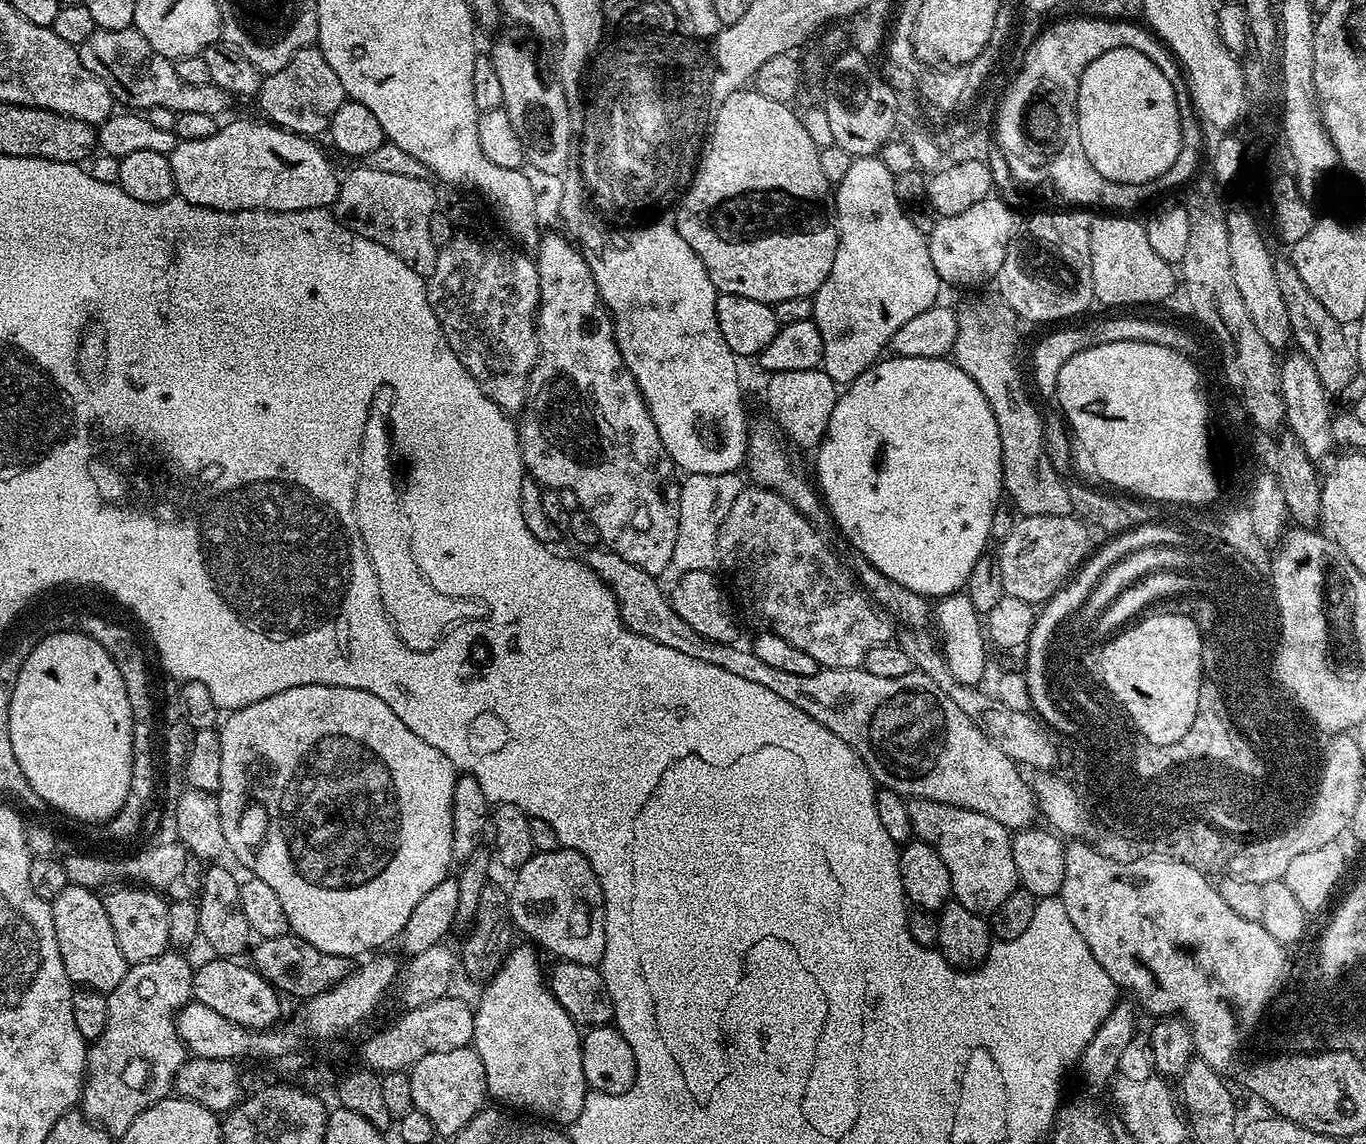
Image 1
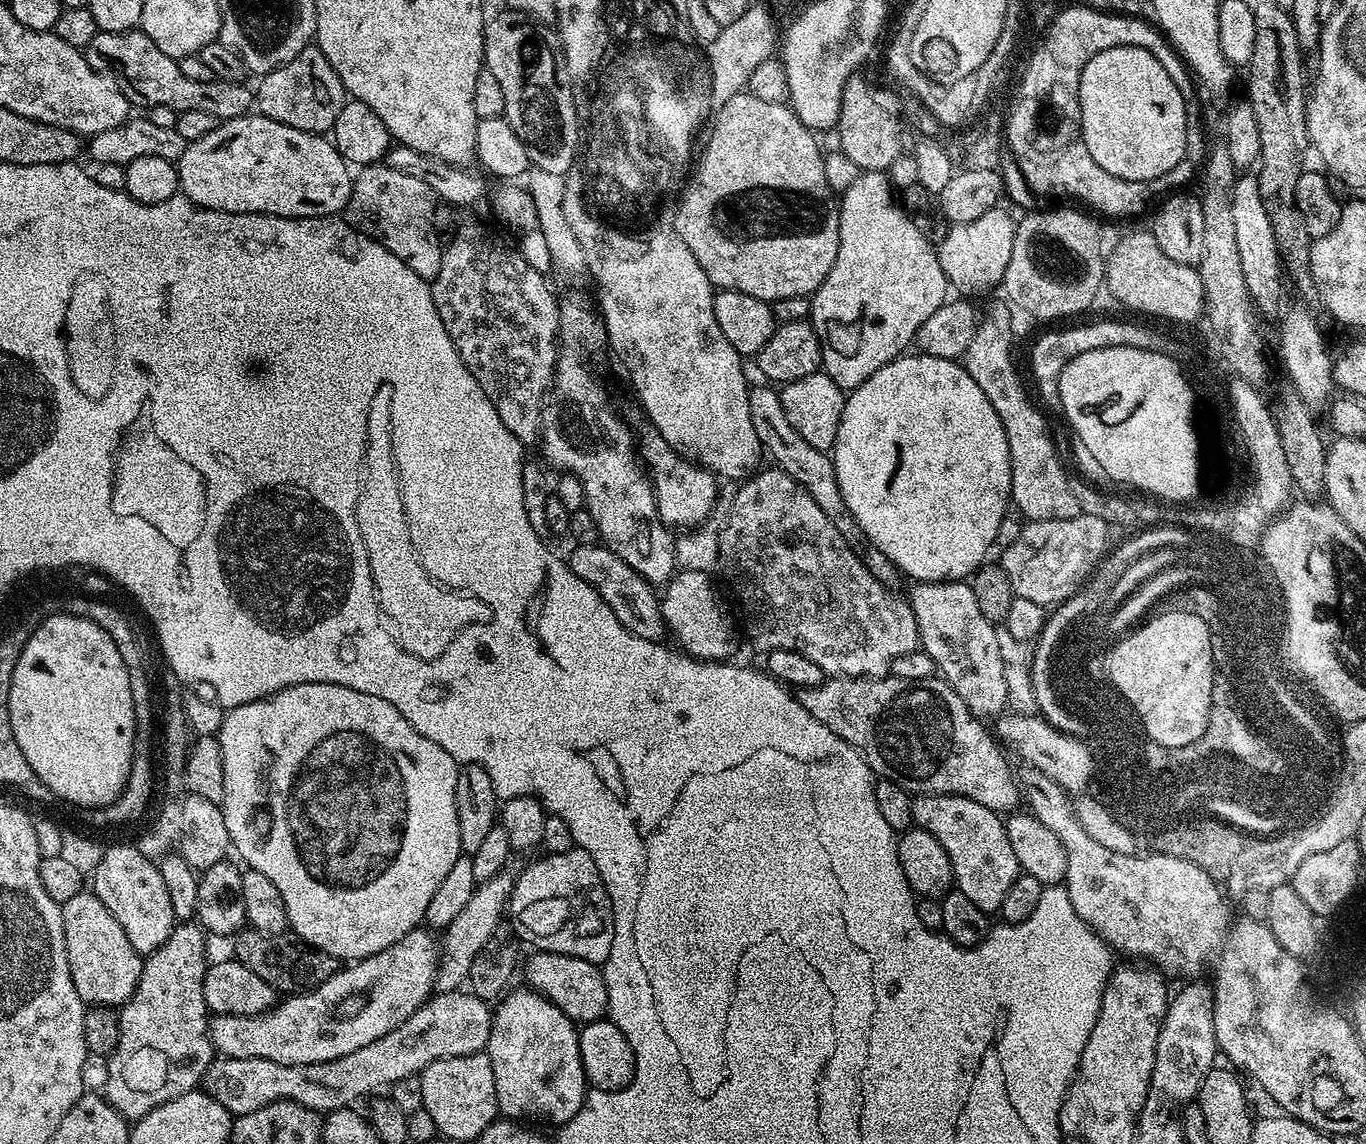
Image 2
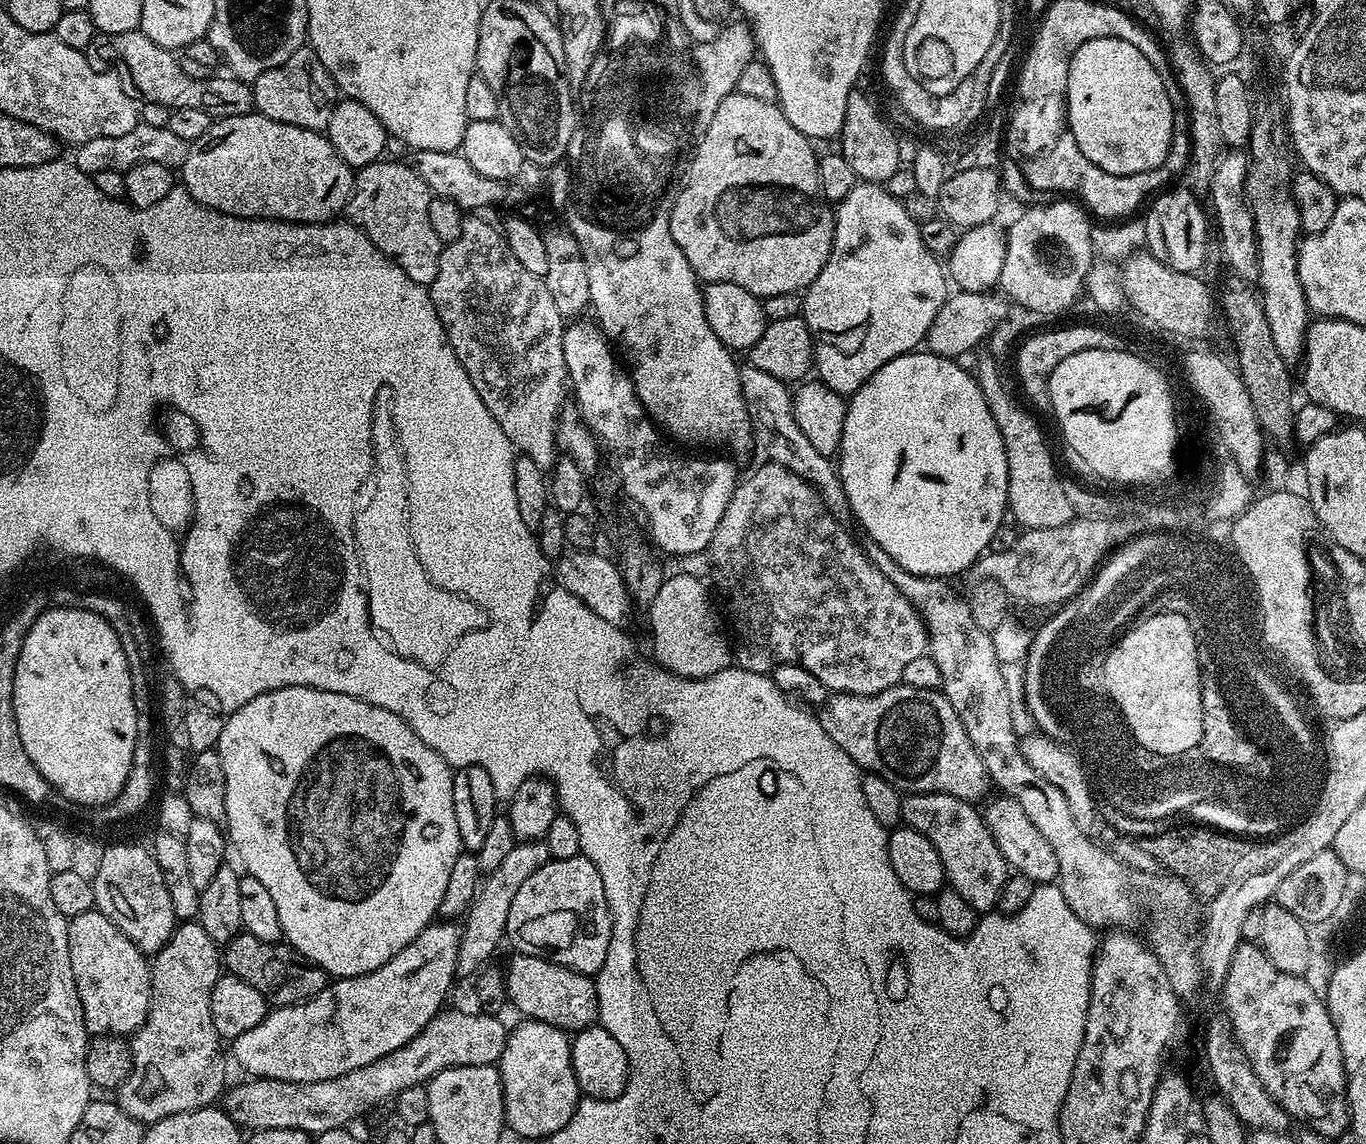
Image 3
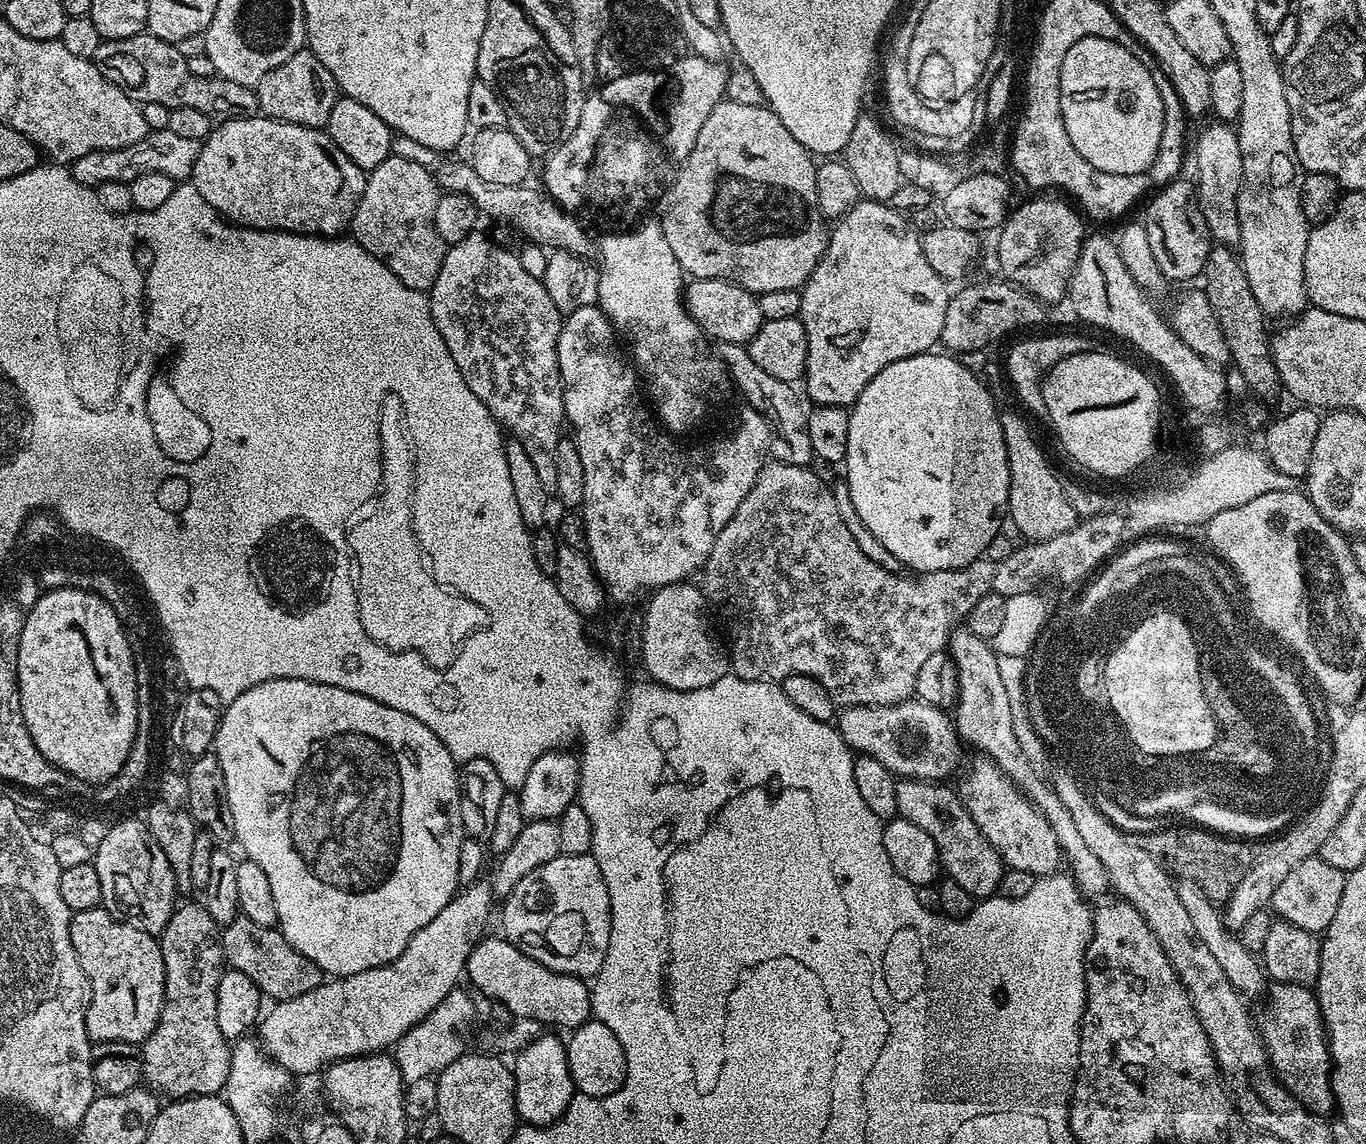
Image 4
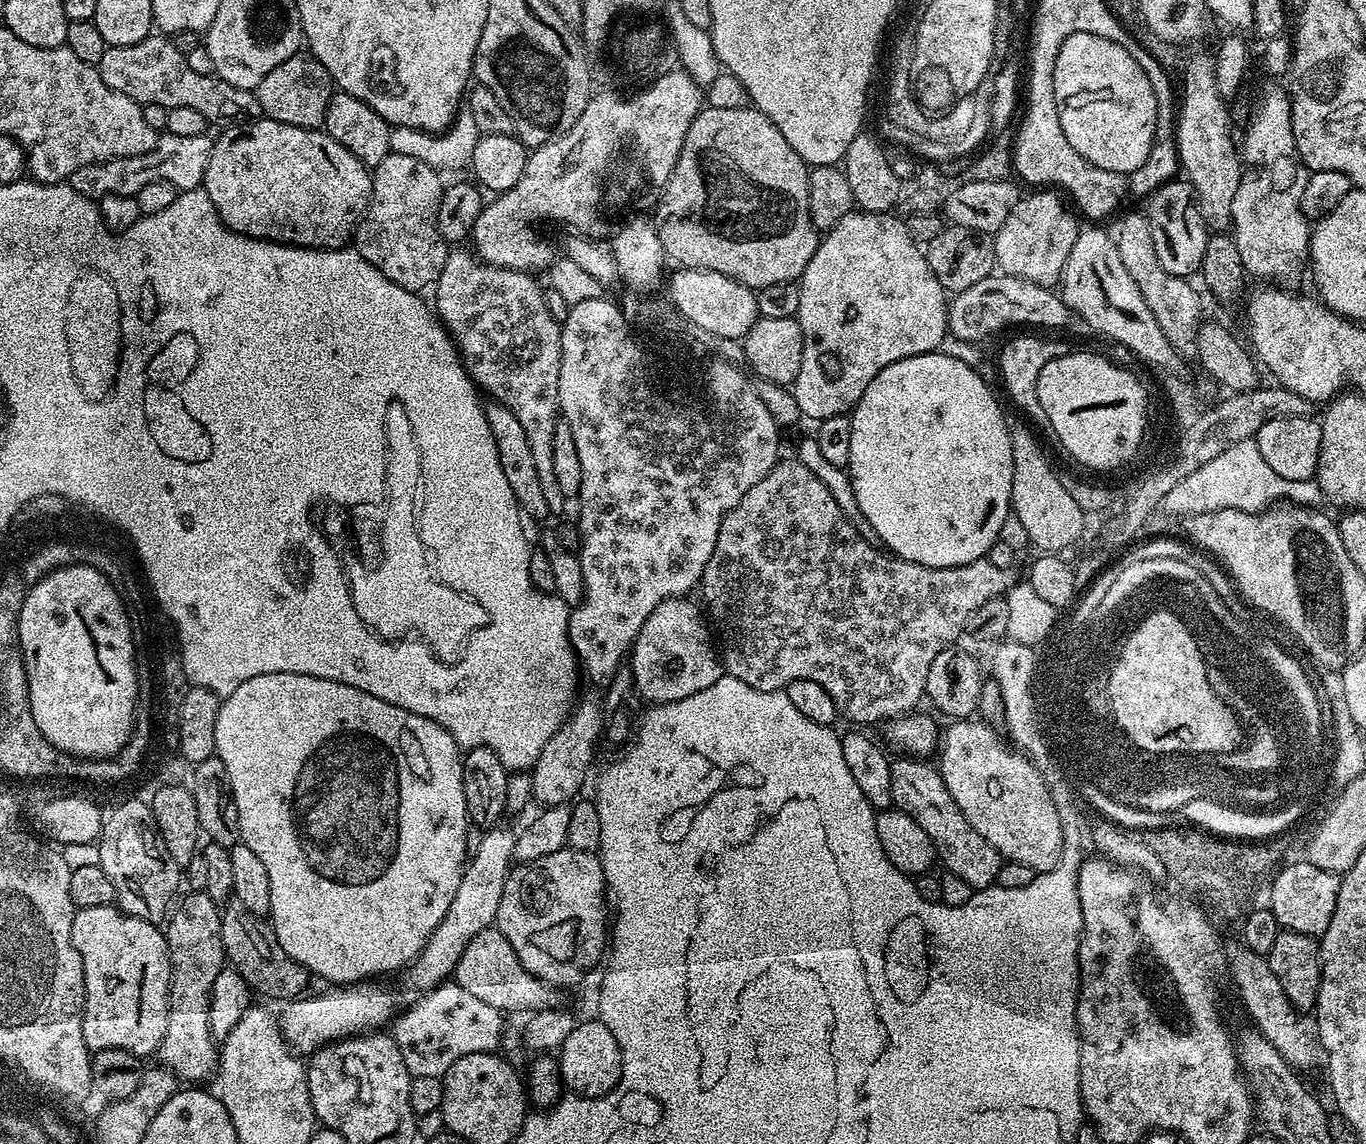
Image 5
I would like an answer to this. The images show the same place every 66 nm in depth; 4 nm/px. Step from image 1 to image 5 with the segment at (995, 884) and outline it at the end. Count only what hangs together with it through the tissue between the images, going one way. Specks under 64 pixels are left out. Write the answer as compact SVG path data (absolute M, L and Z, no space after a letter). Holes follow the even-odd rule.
M905 755L892 760L890 794L895 811L905 812L910 818L914 818L914 822L918 822L918 826L922 826L922 830L926 830L926 834L930 834L930 842L936 848L939 863L944 863L943 867L947 871L958 874L958 878L962 878L962 882L966 882L974 890L993 887L1002 863L1000 852L994 850L994 846L990 846L990 842L986 842L986 838L982 838L982 834L978 834L978 830L974 830L974 826L970 826L970 822L966 822L962 810L958 810L958 802L954 802L954 798L950 798L950 792L946 790L946 784L942 782L939 767L935 763L928 763L932 762Z

